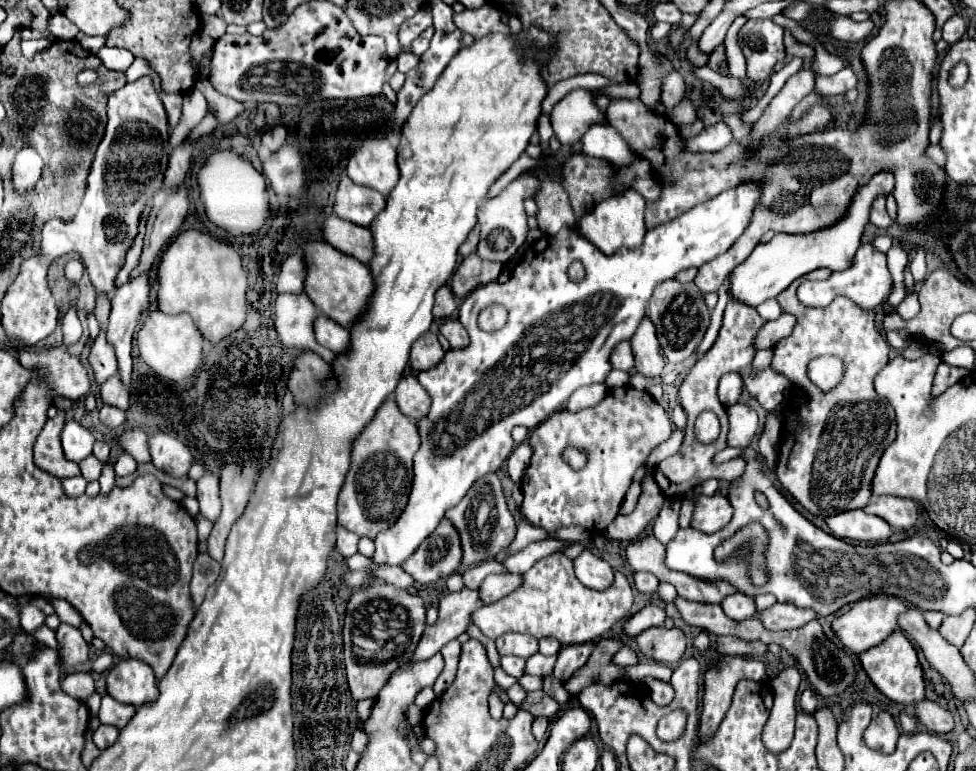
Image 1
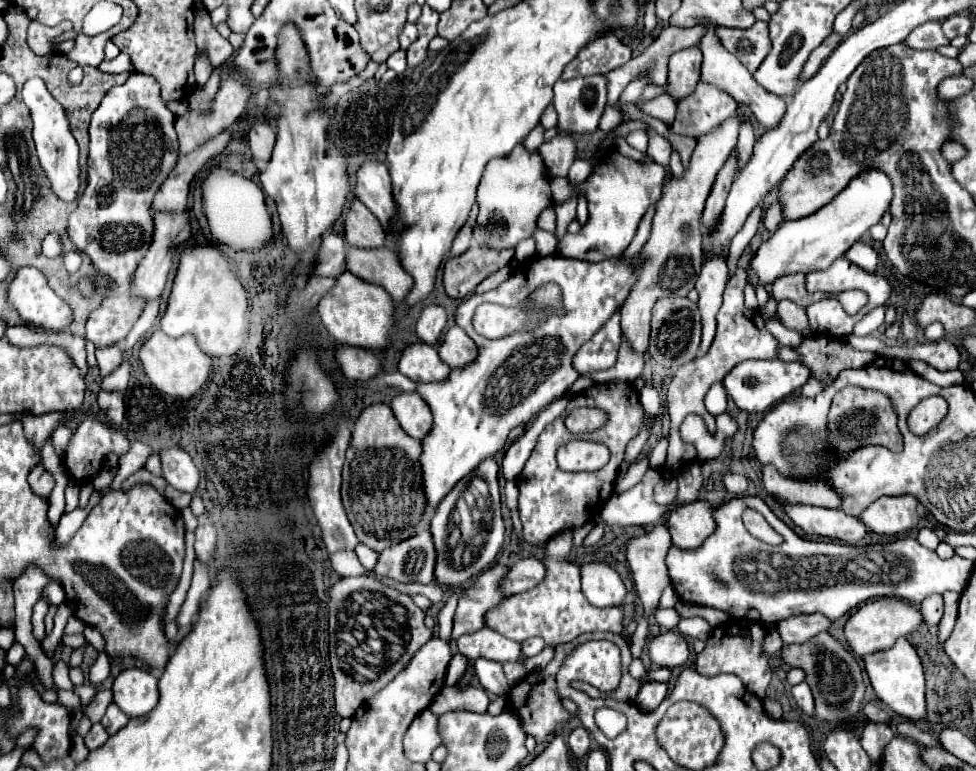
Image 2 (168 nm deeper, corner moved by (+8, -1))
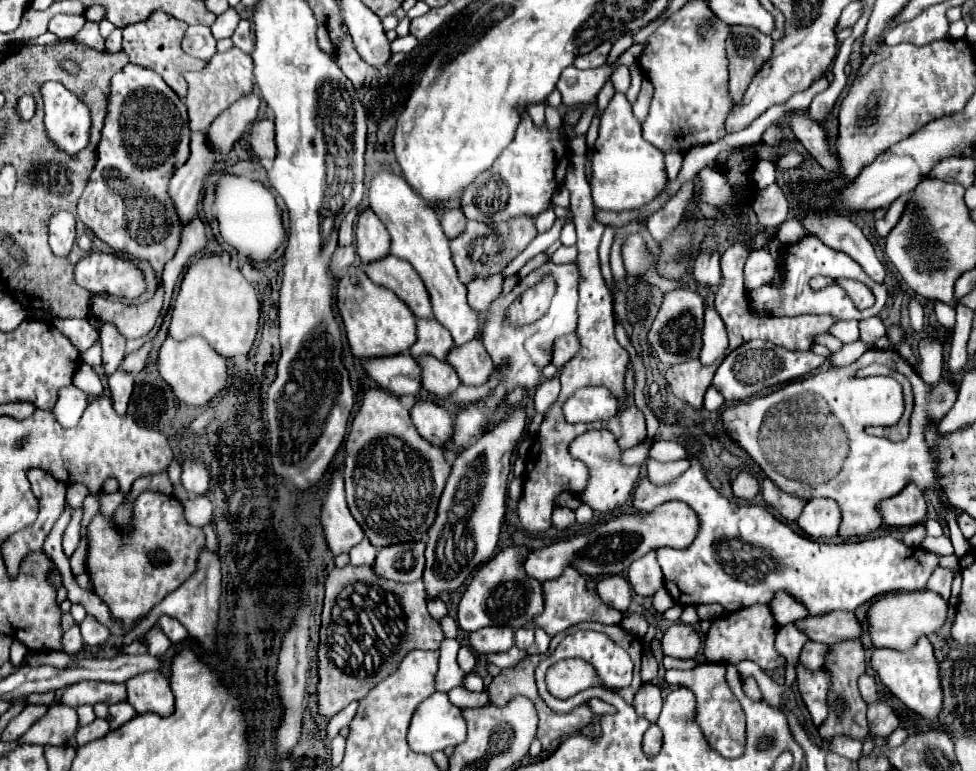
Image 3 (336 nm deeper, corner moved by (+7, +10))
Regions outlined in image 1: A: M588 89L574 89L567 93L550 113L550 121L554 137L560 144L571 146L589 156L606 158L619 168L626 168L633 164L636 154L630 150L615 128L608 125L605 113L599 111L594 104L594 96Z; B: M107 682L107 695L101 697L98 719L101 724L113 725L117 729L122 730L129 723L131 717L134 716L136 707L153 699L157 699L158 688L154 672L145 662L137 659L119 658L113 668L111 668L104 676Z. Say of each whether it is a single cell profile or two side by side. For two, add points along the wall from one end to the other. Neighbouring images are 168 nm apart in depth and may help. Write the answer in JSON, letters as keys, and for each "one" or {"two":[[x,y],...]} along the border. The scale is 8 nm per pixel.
{"A":{"two":[[606,123],[593,123],[584,132],[578,146]]},"B":{"two":[[107,695],[122,703],[131,703],[135,707]]}}

